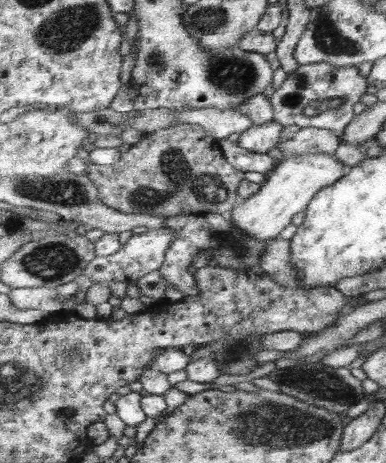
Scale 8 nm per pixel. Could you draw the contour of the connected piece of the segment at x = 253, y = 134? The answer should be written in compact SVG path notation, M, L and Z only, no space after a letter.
M276 120L264 125L252 124L240 134L238 143L248 151L267 154L272 147L277 147L281 140L284 139L282 136L284 127L285 125Z

